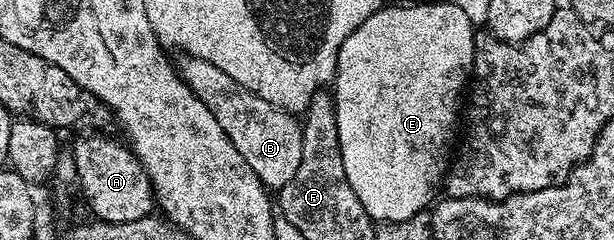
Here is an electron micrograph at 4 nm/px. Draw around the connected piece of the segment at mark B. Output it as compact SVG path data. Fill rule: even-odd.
M187 54L179 58L180 76L190 86L192 93L210 110L210 114L218 118L218 126L226 130L226 138L230 138L238 154L246 158L246 166L250 166L250 170L254 170L254 174L270 190L279 190L288 185L302 162L303 123L299 117L274 107L264 98L258 98L258 94L234 82L230 74L218 70L218 66L202 58Z

